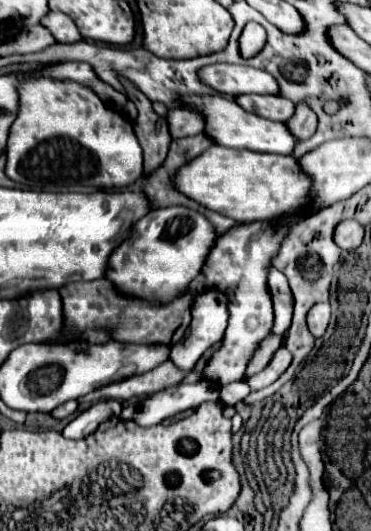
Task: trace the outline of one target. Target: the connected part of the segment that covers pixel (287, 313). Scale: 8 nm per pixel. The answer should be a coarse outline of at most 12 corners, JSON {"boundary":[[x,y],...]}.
{"boundary":[[269,266],[275,320],[271,333],[291,325],[293,294],[287,278]]}

